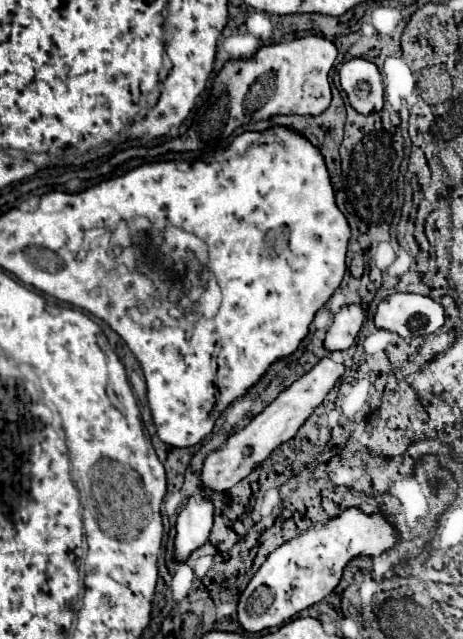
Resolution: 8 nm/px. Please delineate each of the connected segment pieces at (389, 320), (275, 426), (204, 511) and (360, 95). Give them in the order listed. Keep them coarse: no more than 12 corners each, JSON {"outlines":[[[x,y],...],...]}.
{"outlines":[[[392,294],[374,324],[402,338],[434,334],[442,304],[420,294]],[[322,358],[204,460],[202,484],[244,480],[322,404],[344,364]],[[190,496],[176,522],[176,560],[212,530],[214,504]],[[364,58],[344,62],[340,84],[360,114],[382,110],[382,76]]]}

